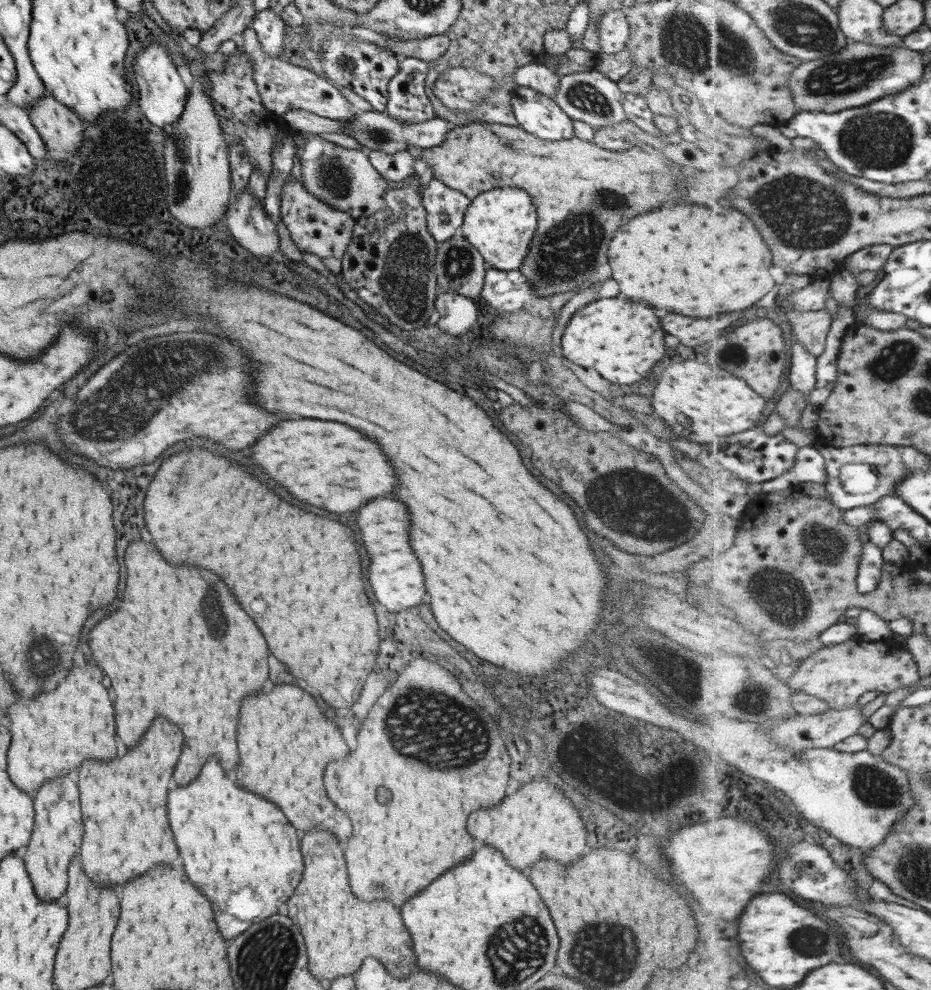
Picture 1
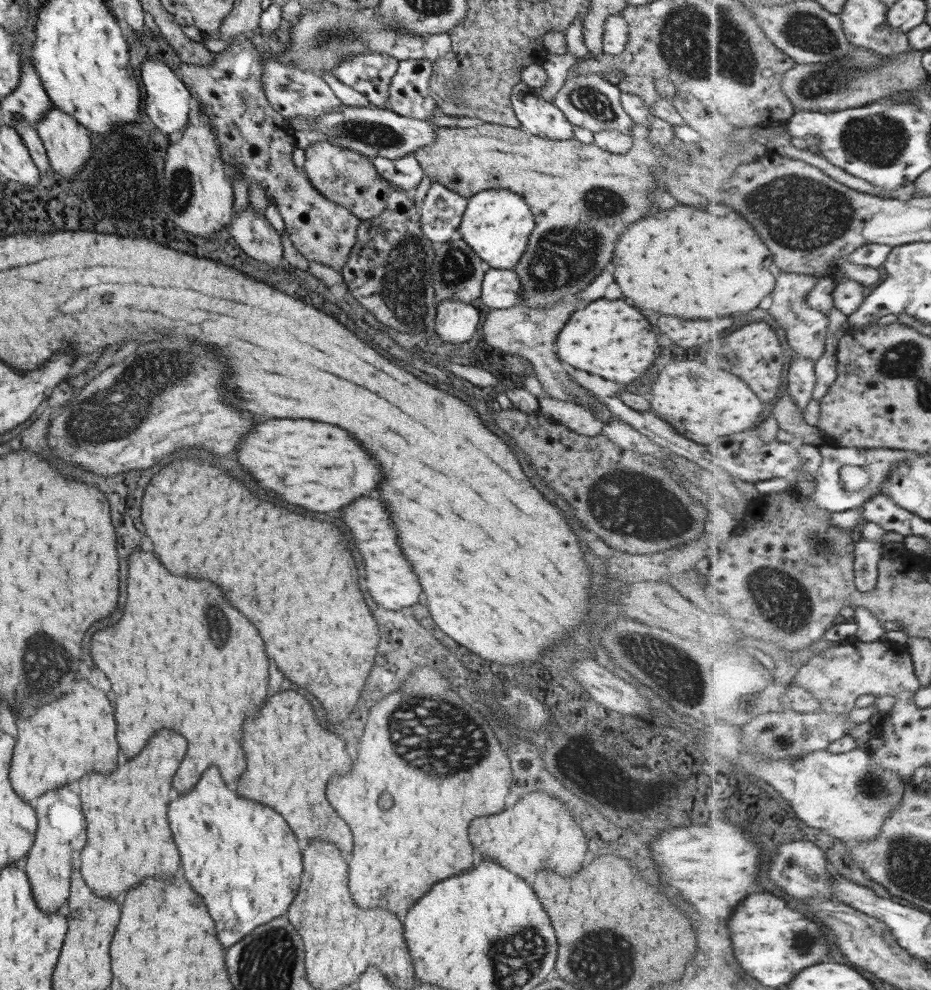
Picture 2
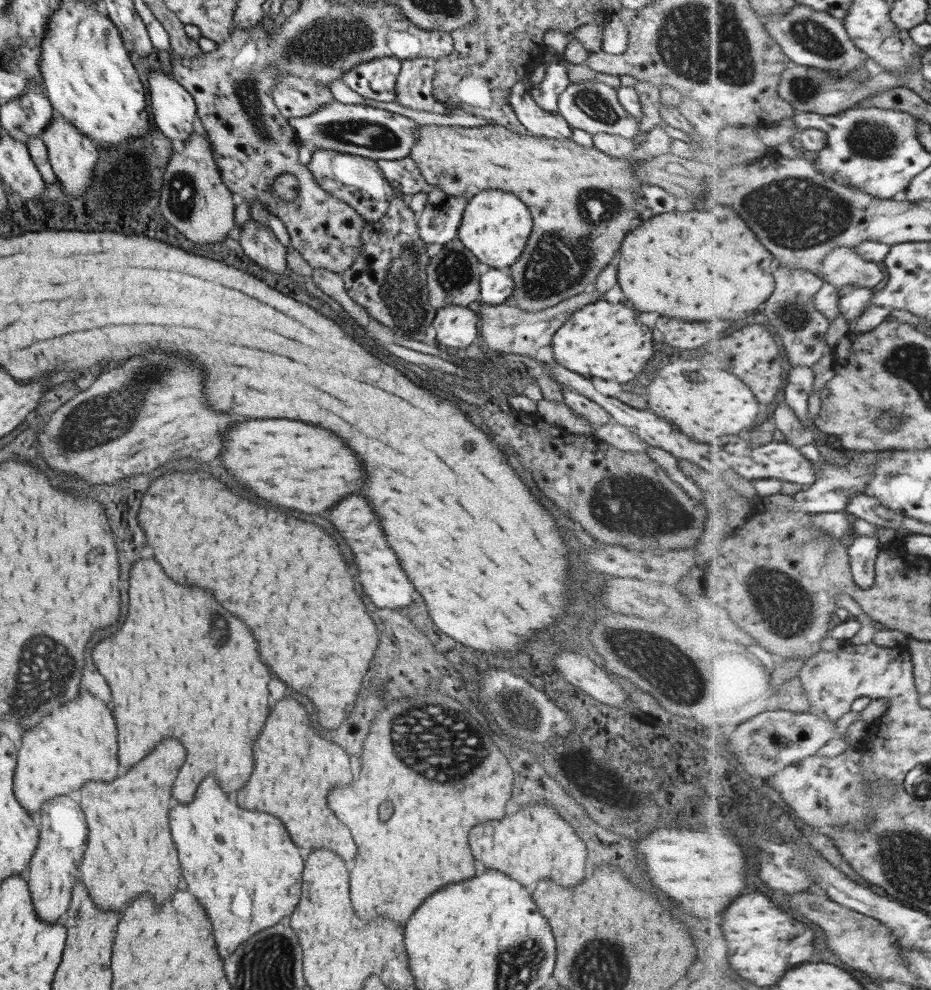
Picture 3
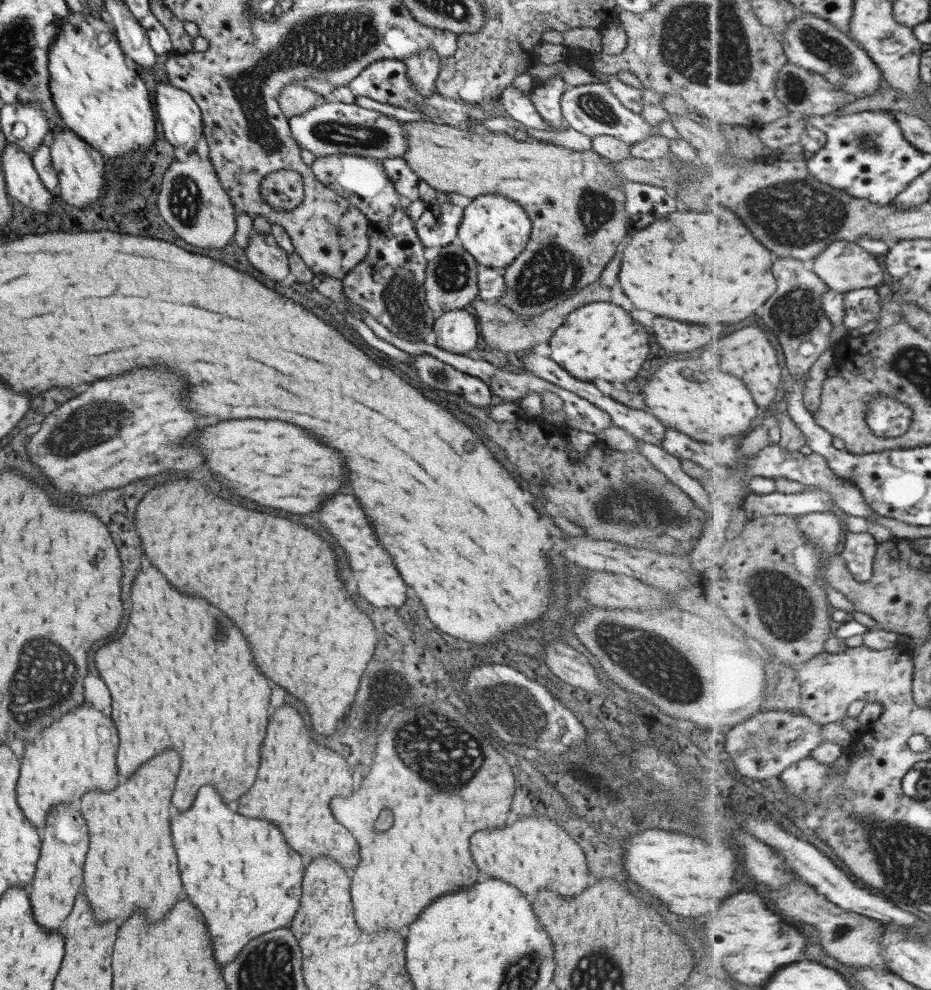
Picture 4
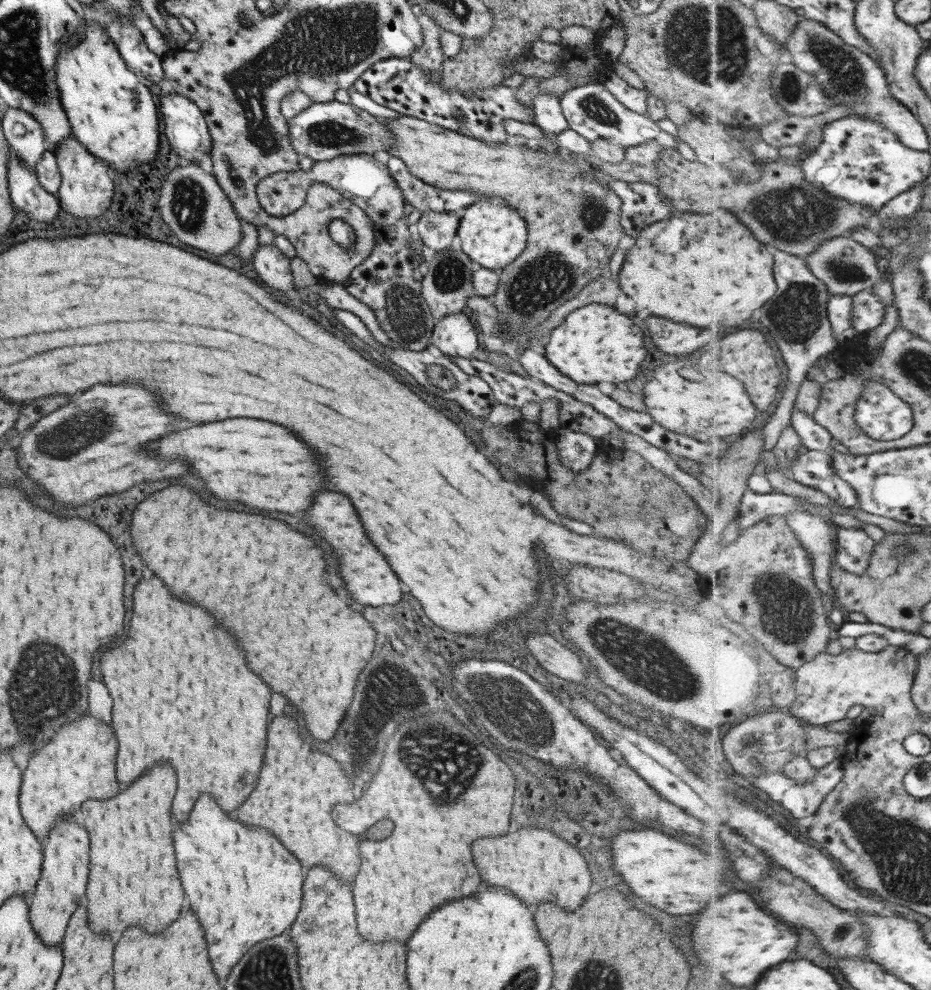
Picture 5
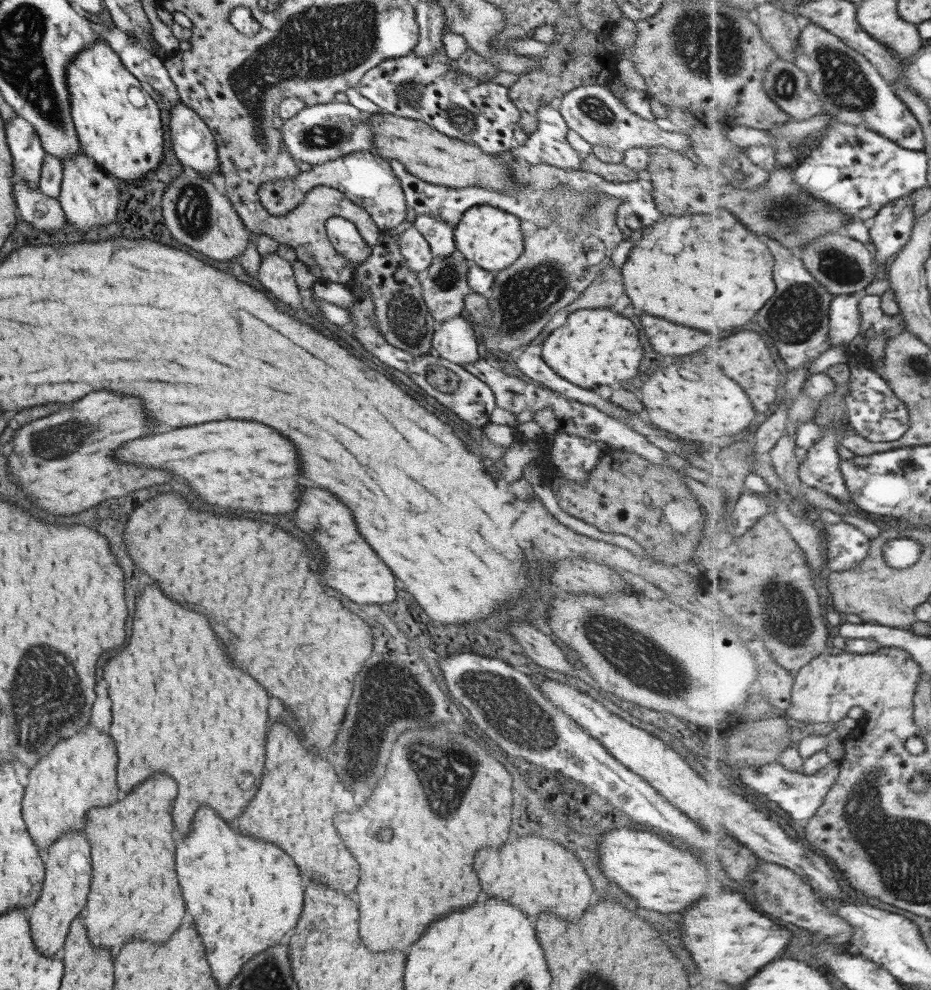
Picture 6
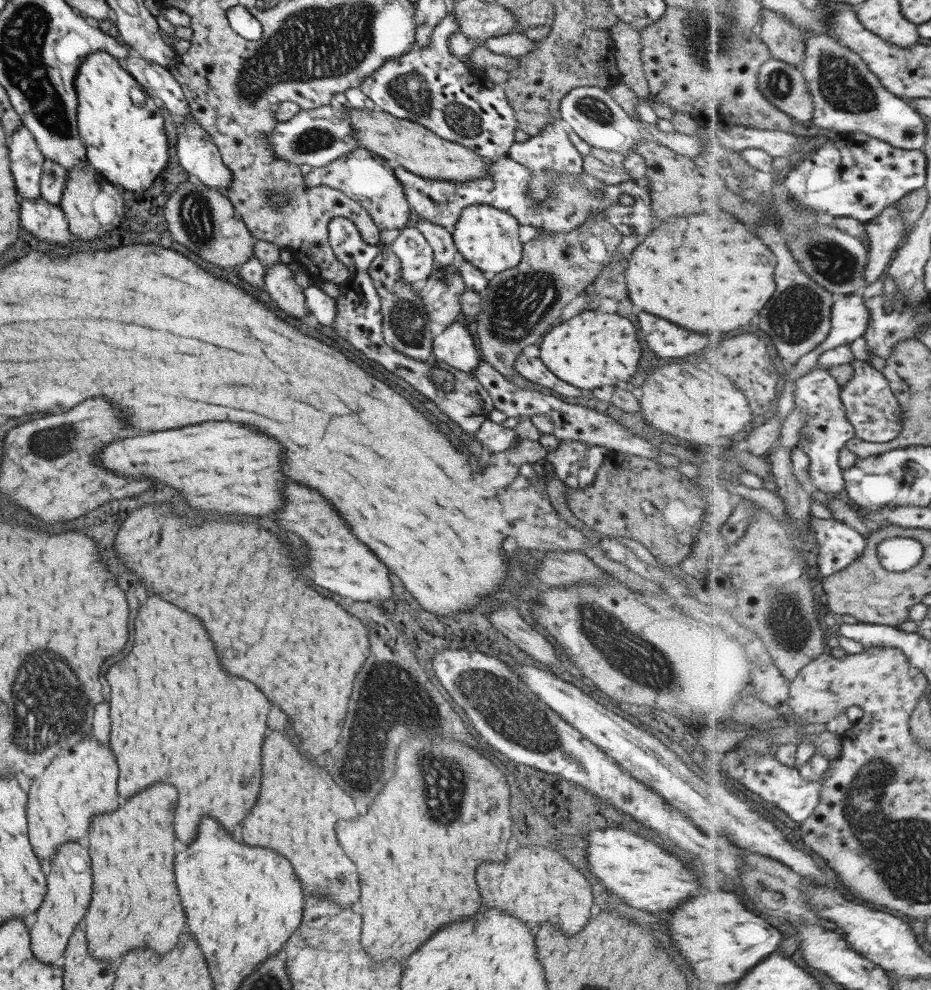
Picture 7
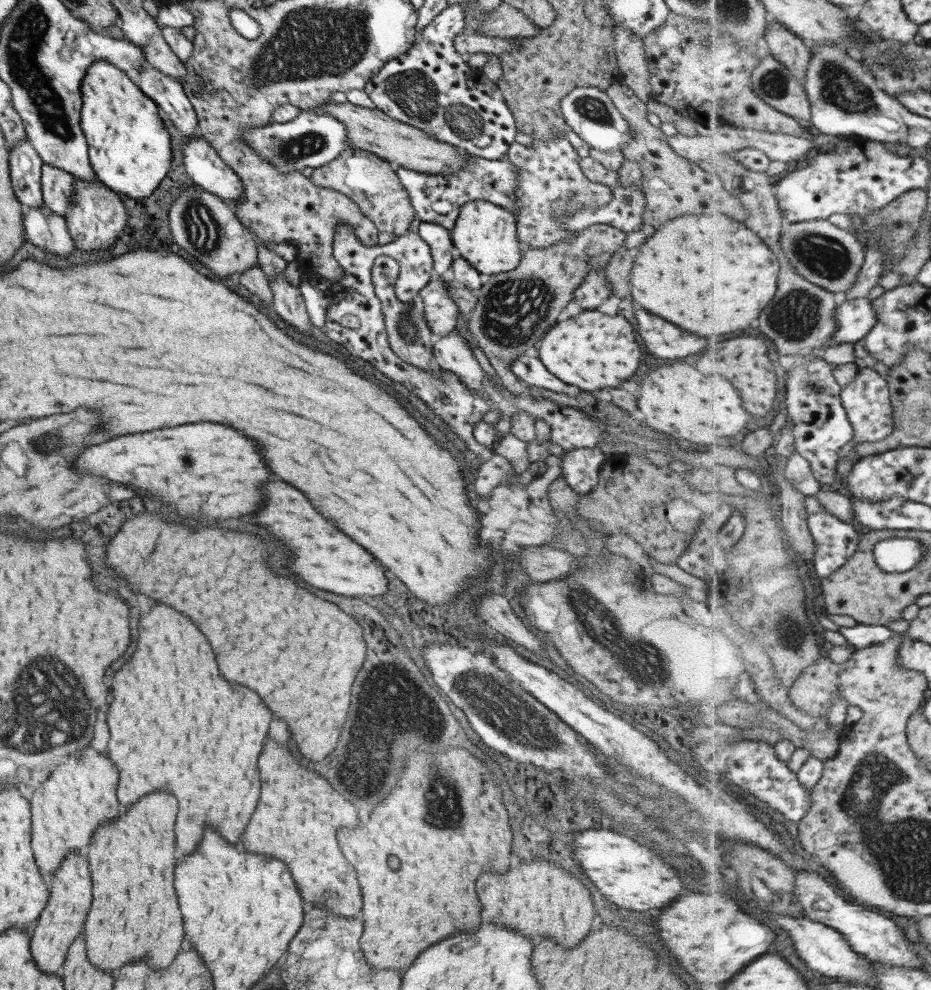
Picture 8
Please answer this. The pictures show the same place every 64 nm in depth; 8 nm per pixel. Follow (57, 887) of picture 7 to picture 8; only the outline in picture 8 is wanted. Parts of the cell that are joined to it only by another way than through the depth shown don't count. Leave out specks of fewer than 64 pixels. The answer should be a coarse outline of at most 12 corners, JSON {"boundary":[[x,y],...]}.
{"boundary":[[66,854],[36,920],[32,956],[56,972],[92,904],[88,858]]}

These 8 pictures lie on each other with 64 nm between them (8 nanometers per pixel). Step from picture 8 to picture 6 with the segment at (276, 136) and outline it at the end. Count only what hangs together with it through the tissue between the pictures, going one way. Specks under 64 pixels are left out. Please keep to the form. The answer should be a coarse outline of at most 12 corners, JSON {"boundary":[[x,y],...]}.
{"boundary":[[336,100],[305,106],[281,132],[294,160],[370,152],[368,113]]}

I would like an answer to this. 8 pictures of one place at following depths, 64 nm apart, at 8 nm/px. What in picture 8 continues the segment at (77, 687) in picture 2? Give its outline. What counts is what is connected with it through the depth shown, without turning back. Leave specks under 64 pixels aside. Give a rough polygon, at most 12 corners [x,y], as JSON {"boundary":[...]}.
{"boundary":[[92,746],[30,800],[31,848],[52,877],[118,816],[118,770]]}

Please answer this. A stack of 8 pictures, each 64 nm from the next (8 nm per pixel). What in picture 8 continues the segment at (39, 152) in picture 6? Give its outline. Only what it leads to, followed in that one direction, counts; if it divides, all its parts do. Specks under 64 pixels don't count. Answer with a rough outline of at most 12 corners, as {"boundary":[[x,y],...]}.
{"boundary":[[24,137],[9,151],[9,172],[24,208],[43,204],[43,160]]}

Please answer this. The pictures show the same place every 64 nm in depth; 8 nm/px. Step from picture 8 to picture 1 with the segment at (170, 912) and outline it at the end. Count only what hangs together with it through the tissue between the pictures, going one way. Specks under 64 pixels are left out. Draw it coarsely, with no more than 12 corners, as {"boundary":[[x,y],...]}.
{"boundary":[[158,716],[78,774],[90,878],[124,884],[178,856],[166,794],[182,750]]}

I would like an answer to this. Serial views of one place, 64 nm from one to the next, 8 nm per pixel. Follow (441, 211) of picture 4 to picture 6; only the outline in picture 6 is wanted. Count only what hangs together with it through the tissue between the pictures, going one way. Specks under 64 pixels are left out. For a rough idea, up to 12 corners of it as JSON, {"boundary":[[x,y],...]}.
{"boundary":[[428,214],[413,227],[433,257],[456,252],[454,223]]}

